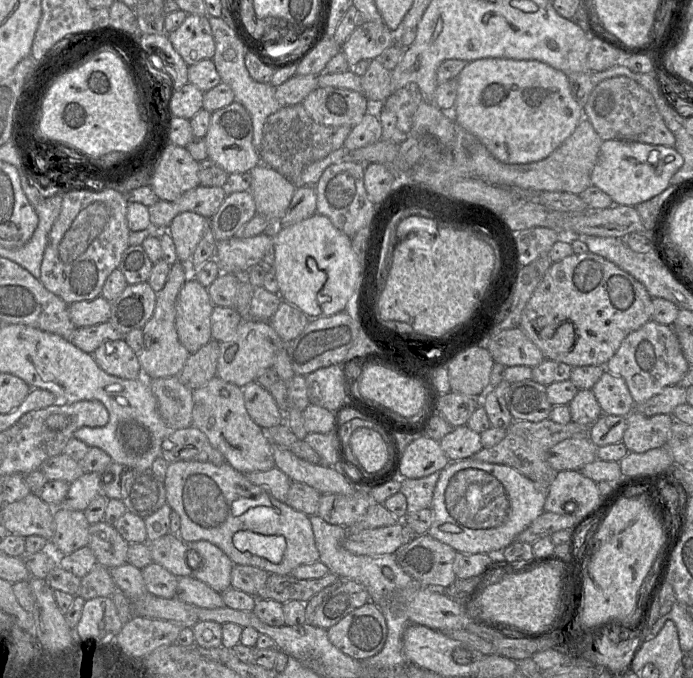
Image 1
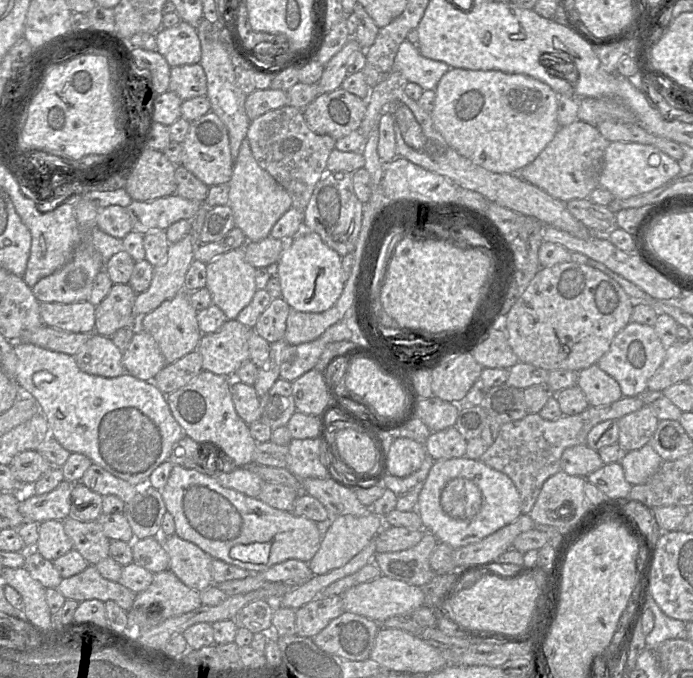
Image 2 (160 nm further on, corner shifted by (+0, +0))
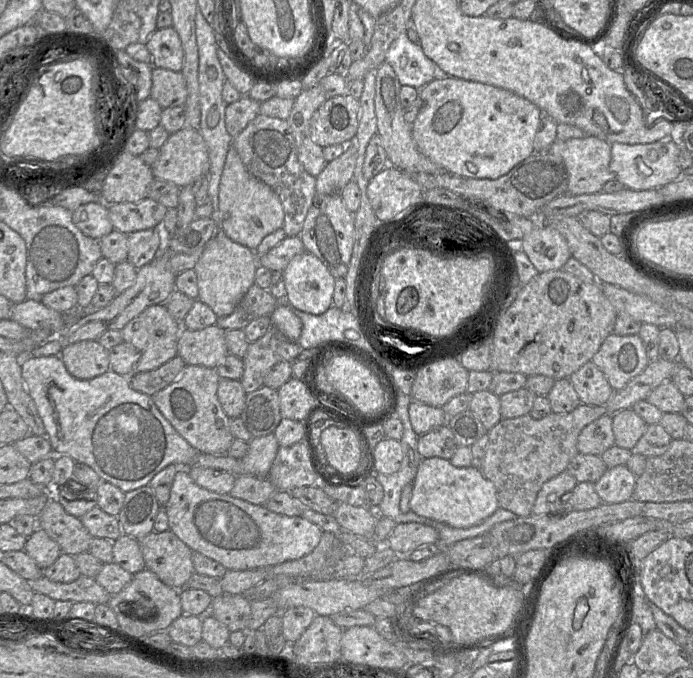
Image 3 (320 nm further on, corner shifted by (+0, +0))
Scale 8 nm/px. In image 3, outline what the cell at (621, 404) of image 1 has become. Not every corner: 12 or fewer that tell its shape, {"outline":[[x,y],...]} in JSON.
{"outline":[[589,361],[569,377],[582,404],[604,405],[614,393]]}

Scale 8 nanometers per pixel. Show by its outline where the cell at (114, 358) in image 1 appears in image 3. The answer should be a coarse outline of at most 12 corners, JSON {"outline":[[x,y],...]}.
{"outline":[[98,340],[64,346],[60,357],[77,379],[110,370]]}

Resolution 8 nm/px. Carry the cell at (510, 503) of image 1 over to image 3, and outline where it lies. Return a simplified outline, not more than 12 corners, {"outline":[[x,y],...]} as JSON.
{"outline":[[423,458],[410,508],[467,528],[499,507],[480,468]]}

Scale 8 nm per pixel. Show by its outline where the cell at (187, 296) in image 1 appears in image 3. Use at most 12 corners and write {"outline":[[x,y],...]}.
{"outline":[[152,305],[121,332],[141,352],[134,373],[177,356],[182,322]]}

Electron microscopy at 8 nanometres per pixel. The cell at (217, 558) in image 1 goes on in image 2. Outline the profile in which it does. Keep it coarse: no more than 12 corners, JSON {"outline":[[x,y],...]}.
{"outline":[[176,534],[161,538],[169,570],[201,592],[213,558]]}

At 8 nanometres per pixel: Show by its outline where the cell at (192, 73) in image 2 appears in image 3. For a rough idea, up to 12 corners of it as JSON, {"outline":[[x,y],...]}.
{"outline":[[153,67],[150,98],[162,109],[184,105],[182,73]]}

